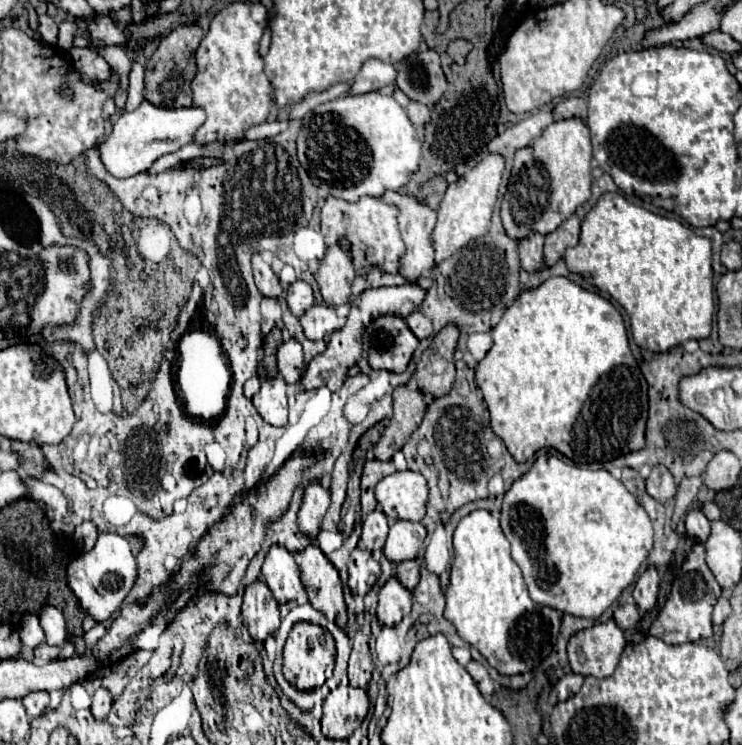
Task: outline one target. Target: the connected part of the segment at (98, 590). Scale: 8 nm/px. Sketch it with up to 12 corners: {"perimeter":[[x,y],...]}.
{"perimeter":[[99,533],[67,581],[105,621],[133,587],[137,563],[121,535]]}

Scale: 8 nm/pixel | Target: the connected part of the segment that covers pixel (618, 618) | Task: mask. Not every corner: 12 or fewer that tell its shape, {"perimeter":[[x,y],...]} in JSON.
{"perimeter":[[621,605],[613,619],[621,631],[637,625],[635,605]]}

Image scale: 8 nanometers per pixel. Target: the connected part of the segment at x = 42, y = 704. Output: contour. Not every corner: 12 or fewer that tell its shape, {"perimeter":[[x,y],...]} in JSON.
{"perimeter":[[47,691],[23,697],[29,717],[39,717],[49,707]]}

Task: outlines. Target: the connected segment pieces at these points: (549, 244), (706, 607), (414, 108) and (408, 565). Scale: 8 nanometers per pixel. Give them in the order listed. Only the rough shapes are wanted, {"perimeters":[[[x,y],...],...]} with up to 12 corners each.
{"perimeters":[[[571,215],[545,235],[545,263],[555,265],[581,235],[581,217]],[[697,543],[649,633],[709,639],[721,587]],[[409,103],[407,115],[423,127],[431,119],[429,107],[423,103]],[[419,559],[401,561],[397,579],[413,591],[421,577]]]}

